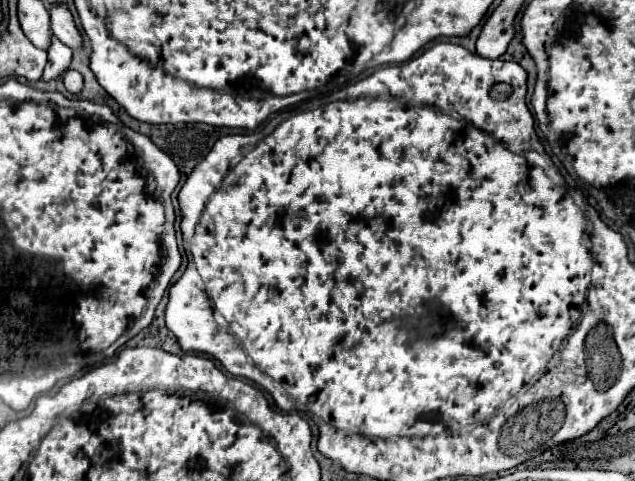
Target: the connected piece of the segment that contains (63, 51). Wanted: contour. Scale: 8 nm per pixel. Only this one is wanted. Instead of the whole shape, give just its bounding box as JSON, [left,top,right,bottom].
[44,36,72,80]

